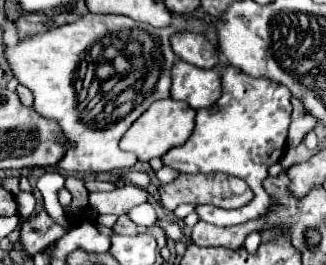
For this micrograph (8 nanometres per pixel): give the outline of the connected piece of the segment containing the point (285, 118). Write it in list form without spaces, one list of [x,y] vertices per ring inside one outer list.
[[[220,63],[222,75],[222,99],[208,109],[198,111],[196,127],[192,137],[182,145],[174,147],[174,151],[162,157],[164,165],[170,165],[182,173],[228,173],[248,181],[254,185],[254,201],[238,209],[222,209],[214,205],[198,205],[198,213],[202,221],[210,221],[214,225],[240,225],[250,219],[256,219],[268,211],[272,199],[262,187],[262,181],[268,175],[268,167],[280,161],[280,155],[286,145],[288,125],[290,125],[290,91],[280,83],[268,79],[254,79],[232,65]]]

